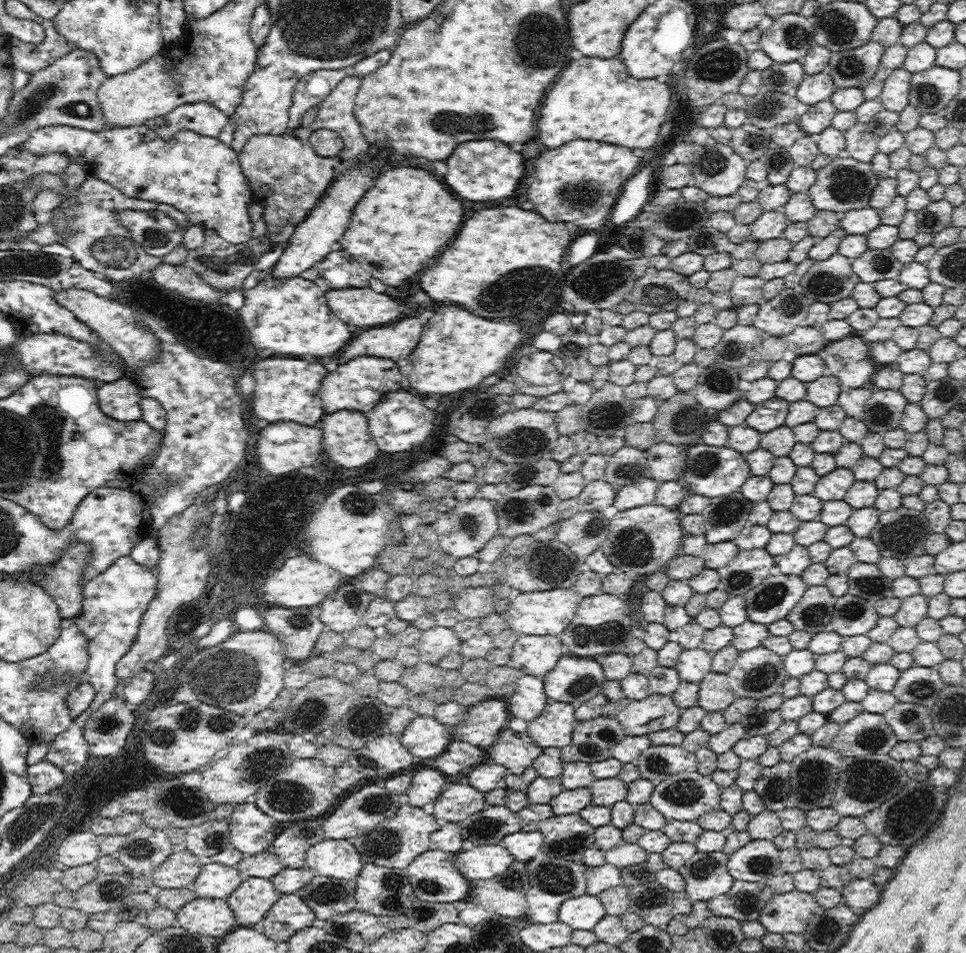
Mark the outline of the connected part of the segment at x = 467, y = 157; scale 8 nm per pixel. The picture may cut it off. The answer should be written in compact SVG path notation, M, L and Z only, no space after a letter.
M472 140L472 142L460 144L448 158L446 182L460 198L466 198L472 202L484 202L488 198L500 200L514 194L514 188L516 188L514 184L518 182L520 172L524 172L522 156L518 152L512 152L508 144L500 140Z

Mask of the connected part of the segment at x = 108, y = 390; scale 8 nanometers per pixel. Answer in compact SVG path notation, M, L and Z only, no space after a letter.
M120 377L112 382L105 382L98 388L98 406L102 413L119 422L131 422L142 418L140 401L136 383L130 377Z

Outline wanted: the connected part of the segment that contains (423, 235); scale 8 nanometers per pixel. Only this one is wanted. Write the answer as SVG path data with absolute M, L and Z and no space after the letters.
M396 168L380 174L380 178L374 182L374 188L370 188L364 194L364 200L356 204L352 210L350 224L340 238L342 248L352 254L374 278L382 280L388 286L398 286L402 280L410 278L412 274L426 268L428 262L436 262L436 256L442 246L446 246L462 226L462 206L460 202L448 194L448 190L436 180L436 176L428 170L418 168Z

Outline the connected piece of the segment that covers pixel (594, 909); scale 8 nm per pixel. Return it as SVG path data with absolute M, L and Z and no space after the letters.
M585 894L568 898L559 908L558 919L573 930L593 930L595 924L605 915L605 908L599 895Z

